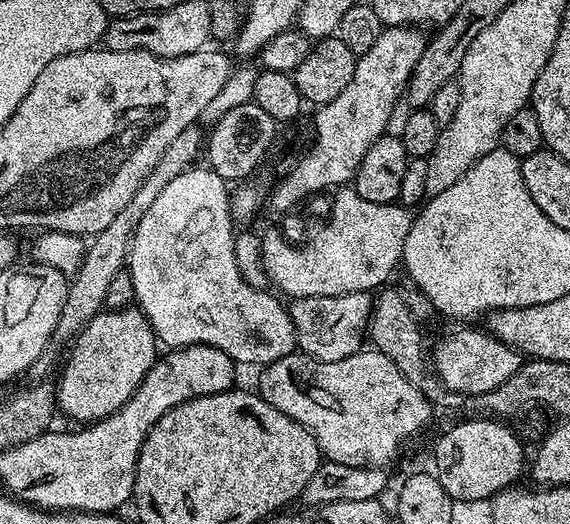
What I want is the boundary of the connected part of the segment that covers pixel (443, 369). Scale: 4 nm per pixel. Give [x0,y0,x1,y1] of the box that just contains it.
[430,330,522,397]

